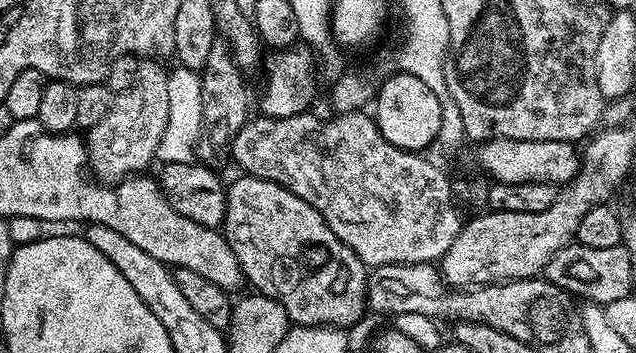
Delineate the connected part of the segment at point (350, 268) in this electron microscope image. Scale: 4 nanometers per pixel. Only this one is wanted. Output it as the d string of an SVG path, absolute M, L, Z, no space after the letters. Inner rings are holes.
M241 174L239 178L234 180L233 183L229 182L226 187L228 196L226 197L226 213L224 214L224 222L222 224L222 234L224 240L230 245L234 257L238 257L238 265L242 269L245 280L249 284L253 283L256 286L253 288L259 294L278 301L278 305L282 305L282 309L286 309L289 320L293 324L302 327L338 327L341 329L349 329L348 327L354 326L363 315L366 315L369 268L365 267L362 260L332 232L330 225L326 225L322 213L318 213L318 209L314 209L306 201L302 201L302 197L290 193L290 189L286 189L274 181L266 181L265 179L259 179L253 175L245 174Z

